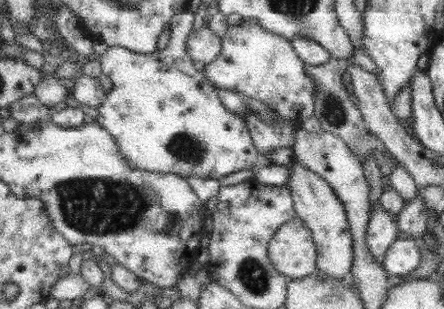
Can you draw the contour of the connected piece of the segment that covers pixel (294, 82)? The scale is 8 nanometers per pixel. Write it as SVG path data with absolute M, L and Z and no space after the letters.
M245 19L223 37L224 50L216 62L206 64L207 80L230 93L245 93L247 97L266 103L283 118L295 122L316 116L319 82L309 74L307 62L301 59L292 40L265 29L257 20Z

